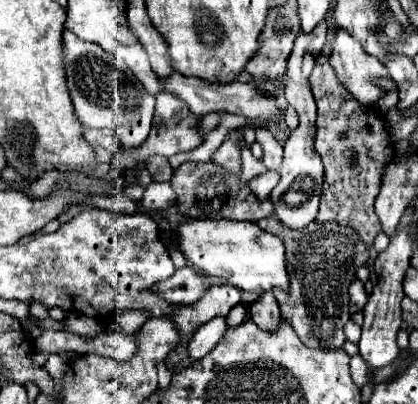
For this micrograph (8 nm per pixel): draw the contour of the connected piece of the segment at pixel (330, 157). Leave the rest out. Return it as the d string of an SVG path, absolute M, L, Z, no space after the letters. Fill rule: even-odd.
M328 44L316 56L316 66L312 70L310 82L314 86L326 86L326 90L318 90L314 94L318 106L318 130L316 130L316 150L326 166L326 186L322 190L322 202L318 220L336 220L338 224L352 226L358 230L368 246L374 242L376 234L382 230L378 216L374 212L374 200L378 194L378 178L382 176L382 166L390 162L390 154L394 154L392 140L386 134L382 116L368 106L362 106L336 78L334 68L328 62ZM356 154L360 162L360 170L350 168L350 158Z

